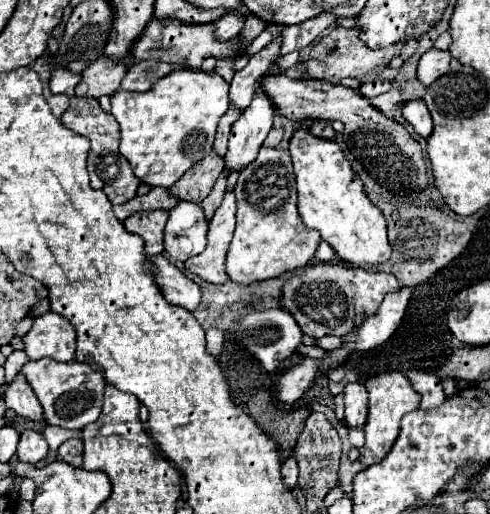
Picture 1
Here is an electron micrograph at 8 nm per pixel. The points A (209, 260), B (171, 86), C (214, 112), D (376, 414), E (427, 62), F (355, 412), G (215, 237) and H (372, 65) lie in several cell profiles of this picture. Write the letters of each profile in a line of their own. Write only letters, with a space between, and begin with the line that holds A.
A G
B C
D
E
F
H

